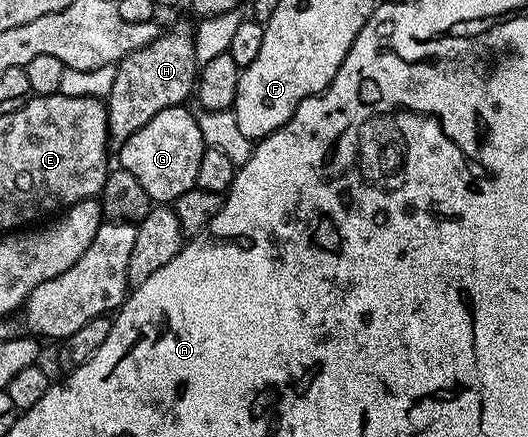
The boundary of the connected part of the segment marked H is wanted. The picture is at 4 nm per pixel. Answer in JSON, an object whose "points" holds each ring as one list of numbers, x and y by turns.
{"points":[[174,26,171,30,163,29,144,48,136,48,128,56,116,65,116,80,112,80,110,93,105,95,104,105,106,107,106,136,111,151,121,150,122,145,130,139,133,134,140,132,156,112,164,112,164,108,181,106,187,100,186,97,193,95,196,90,196,79,200,69,199,62,194,56,194,35,189,26]]}

